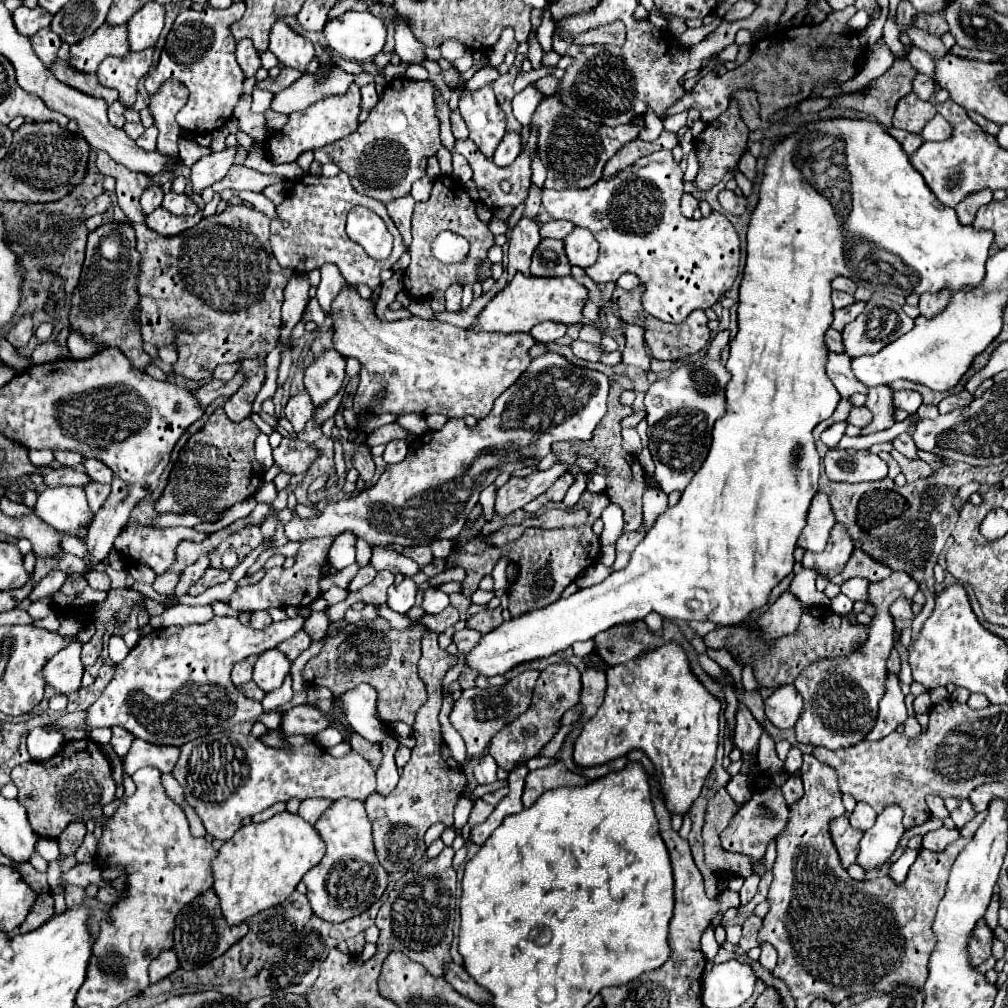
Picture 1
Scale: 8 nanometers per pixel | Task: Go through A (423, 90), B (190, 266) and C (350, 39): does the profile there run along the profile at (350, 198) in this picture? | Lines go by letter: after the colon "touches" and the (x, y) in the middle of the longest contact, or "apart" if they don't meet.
A: touches (361, 193)
B: touches (272, 252)
C: apart

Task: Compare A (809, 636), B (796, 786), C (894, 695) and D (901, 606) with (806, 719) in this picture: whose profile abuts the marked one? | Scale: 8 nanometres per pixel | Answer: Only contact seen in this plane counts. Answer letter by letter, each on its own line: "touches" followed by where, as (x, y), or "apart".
A: touches (833, 657)
B: apart
C: touches (878, 706)
D: touches (893, 601)

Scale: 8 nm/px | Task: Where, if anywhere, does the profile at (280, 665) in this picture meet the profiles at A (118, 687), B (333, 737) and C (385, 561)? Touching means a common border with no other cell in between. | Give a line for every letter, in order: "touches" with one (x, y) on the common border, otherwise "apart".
A: touches (265, 649)
B: apart
C: apart

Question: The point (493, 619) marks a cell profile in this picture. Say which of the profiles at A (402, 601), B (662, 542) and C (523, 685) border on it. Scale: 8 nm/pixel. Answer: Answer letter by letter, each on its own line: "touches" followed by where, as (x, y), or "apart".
A: apart
B: touches (493, 629)
C: apart

